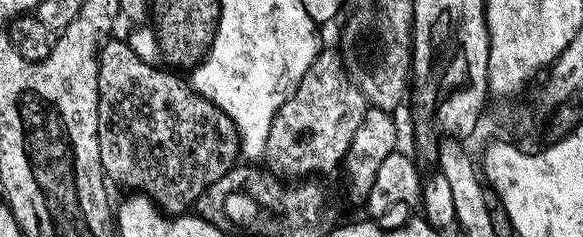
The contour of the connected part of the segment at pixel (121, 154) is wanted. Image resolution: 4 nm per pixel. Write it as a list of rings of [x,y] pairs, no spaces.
[[[109,38],[102,43],[101,50],[97,54],[97,77],[99,78],[99,154],[101,155],[101,168],[110,181],[118,180],[123,187],[129,188],[134,193],[148,196],[162,212],[170,217],[188,213],[196,205],[198,198],[211,186],[211,182],[219,182],[223,174],[227,174],[238,163],[241,151],[241,138],[237,135],[237,128],[231,122],[227,114],[223,114],[221,108],[216,108],[209,100],[204,100],[199,93],[193,91],[188,83],[180,80],[178,73],[166,70],[157,64],[148,64],[139,58],[138,54],[129,45],[128,39],[113,40]]]

